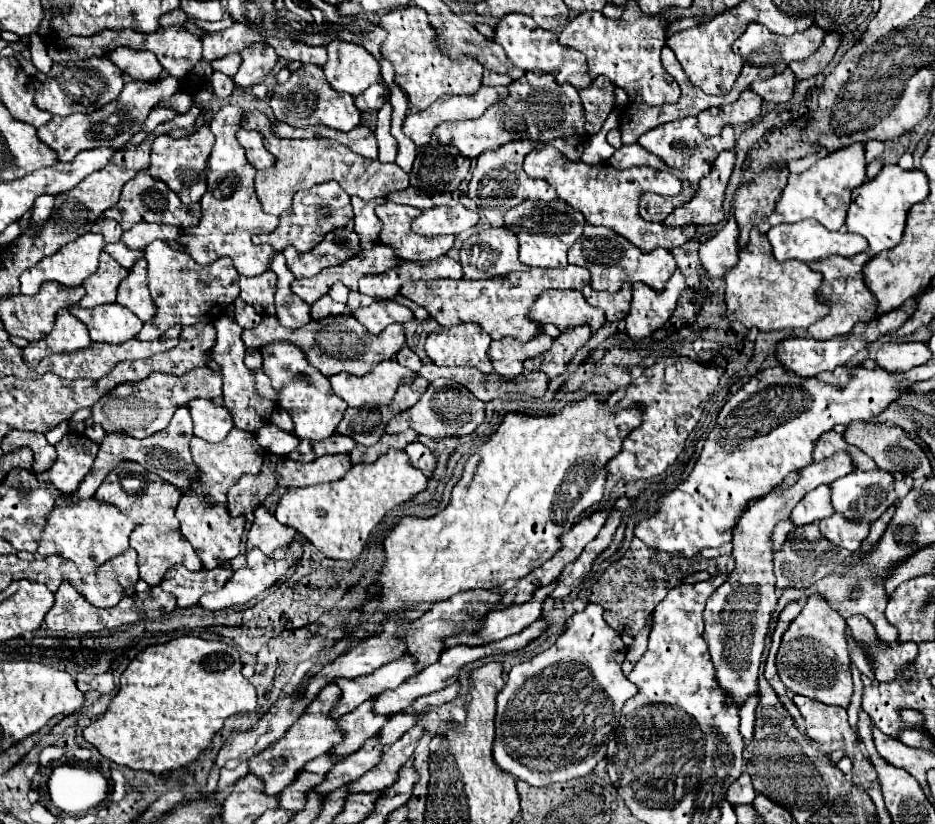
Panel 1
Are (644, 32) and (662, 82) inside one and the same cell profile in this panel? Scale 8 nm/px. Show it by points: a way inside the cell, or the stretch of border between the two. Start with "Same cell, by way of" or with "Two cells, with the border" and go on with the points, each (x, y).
Same cell, by way of (635, 45), (638, 56), (660, 72)

